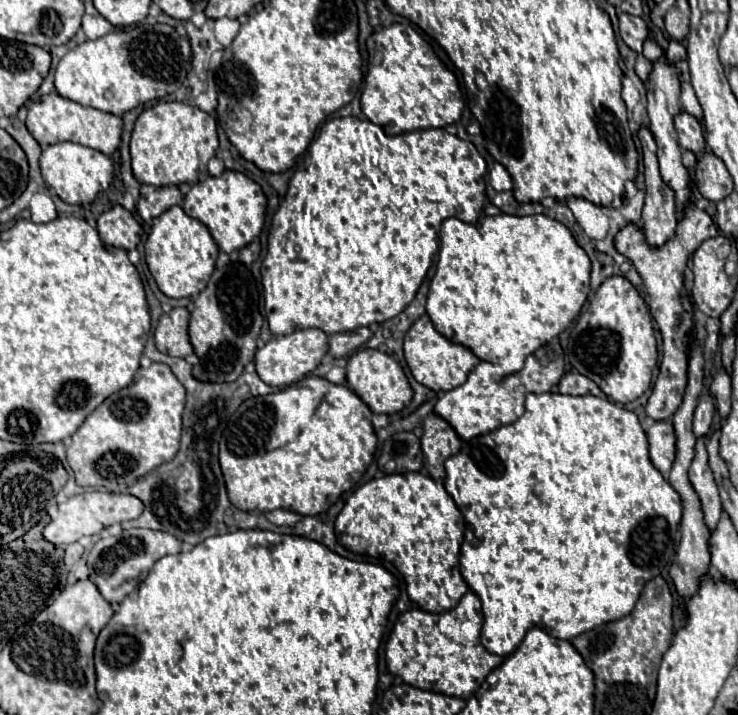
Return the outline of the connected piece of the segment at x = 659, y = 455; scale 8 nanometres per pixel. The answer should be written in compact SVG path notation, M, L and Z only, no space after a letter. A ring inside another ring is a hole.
M659 420L647 430L647 436L649 436L651 462L667 478L669 470L673 466L673 460L675 460L675 450L677 450L675 448L677 438L675 438L673 424L669 420Z

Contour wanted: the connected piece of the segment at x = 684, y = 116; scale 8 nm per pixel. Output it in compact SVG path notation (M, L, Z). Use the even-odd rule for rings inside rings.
M681 112L675 116L675 130L679 138L679 146L685 150L691 150L695 154L705 150L705 138L703 138L703 128L699 120L687 112Z

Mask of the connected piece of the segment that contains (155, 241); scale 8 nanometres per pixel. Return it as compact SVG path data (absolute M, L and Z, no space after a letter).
M171 206L167 212L163 212L153 224L145 242L147 266L161 292L169 298L187 298L199 294L215 270L217 256L219 246L211 238L207 226L187 216L181 206Z

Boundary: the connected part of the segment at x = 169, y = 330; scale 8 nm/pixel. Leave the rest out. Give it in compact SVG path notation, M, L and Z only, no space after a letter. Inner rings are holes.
M173 308L169 314L163 314L155 328L155 344L163 354L169 356L189 356L193 346L189 346L189 312L187 308Z

